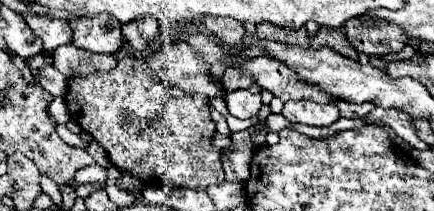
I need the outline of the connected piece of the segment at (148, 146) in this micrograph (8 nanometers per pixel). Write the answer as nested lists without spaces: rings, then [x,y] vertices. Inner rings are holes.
[[[124,56],[124,58],[118,58],[118,64],[116,68],[108,70],[108,72],[94,72],[94,74],[78,74],[78,76],[72,76],[66,80],[68,84],[68,92],[66,92],[66,104],[68,104],[68,110],[70,110],[70,116],[72,120],[78,122],[78,126],[88,132],[108,154],[110,162],[114,166],[118,166],[120,170],[126,170],[130,174],[136,174],[144,186],[166,186],[166,188],[176,188],[176,186],[184,186],[184,188],[196,188],[196,190],[206,190],[210,184],[220,184],[224,182],[224,170],[222,170],[222,152],[212,144],[212,138],[216,134],[216,126],[212,122],[212,108],[208,104],[208,98],[206,96],[198,96],[198,94],[188,94],[188,92],[182,92],[178,88],[166,88],[166,84],[162,84],[161,80],[156,76],[155,72],[151,70],[144,60],[137,58],[130,58],[130,56]]]

